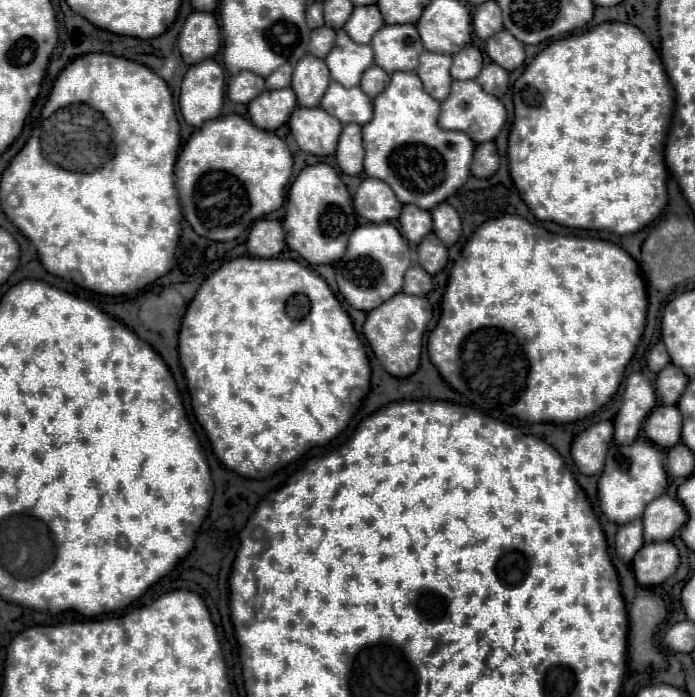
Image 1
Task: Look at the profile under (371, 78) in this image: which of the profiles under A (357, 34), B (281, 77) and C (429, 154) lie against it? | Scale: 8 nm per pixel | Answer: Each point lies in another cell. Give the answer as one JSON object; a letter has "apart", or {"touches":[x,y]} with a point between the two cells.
{"A":"apart","B":"apart","C":{"touches":[384,88]}}

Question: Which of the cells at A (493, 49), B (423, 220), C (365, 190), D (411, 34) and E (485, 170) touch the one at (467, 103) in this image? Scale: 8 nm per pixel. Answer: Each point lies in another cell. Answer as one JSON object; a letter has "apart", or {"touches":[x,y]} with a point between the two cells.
{"A":"apart","B":"apart","C":"apart","D":"apart","E":{"touches":[484,142]}}

